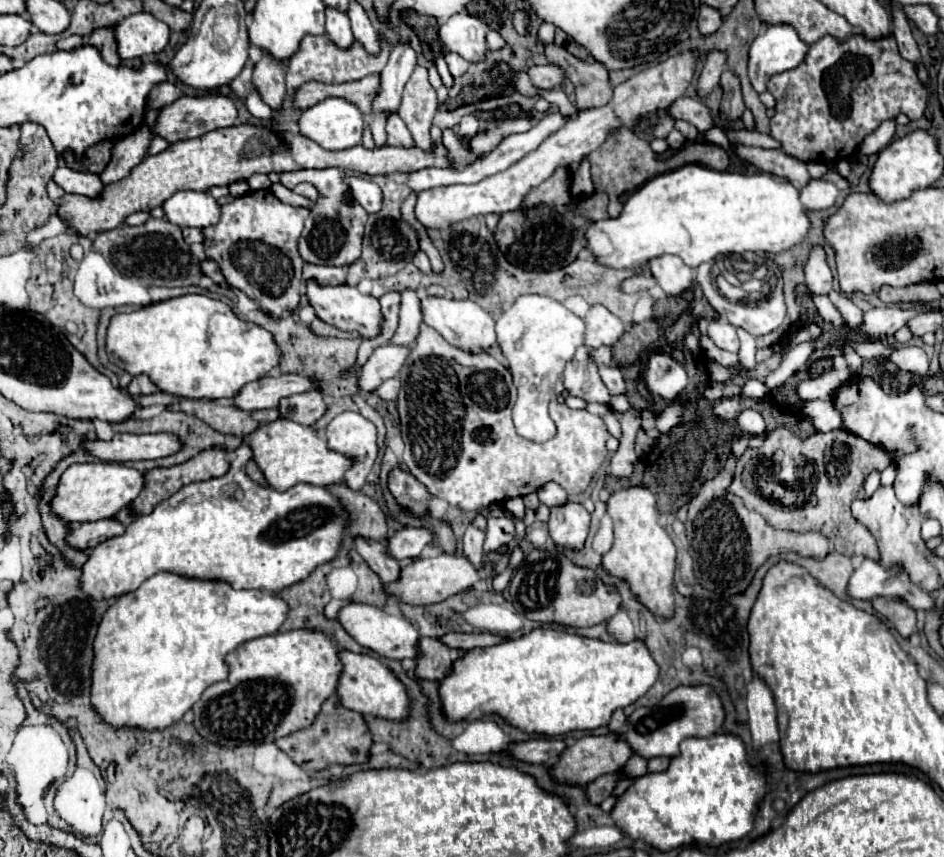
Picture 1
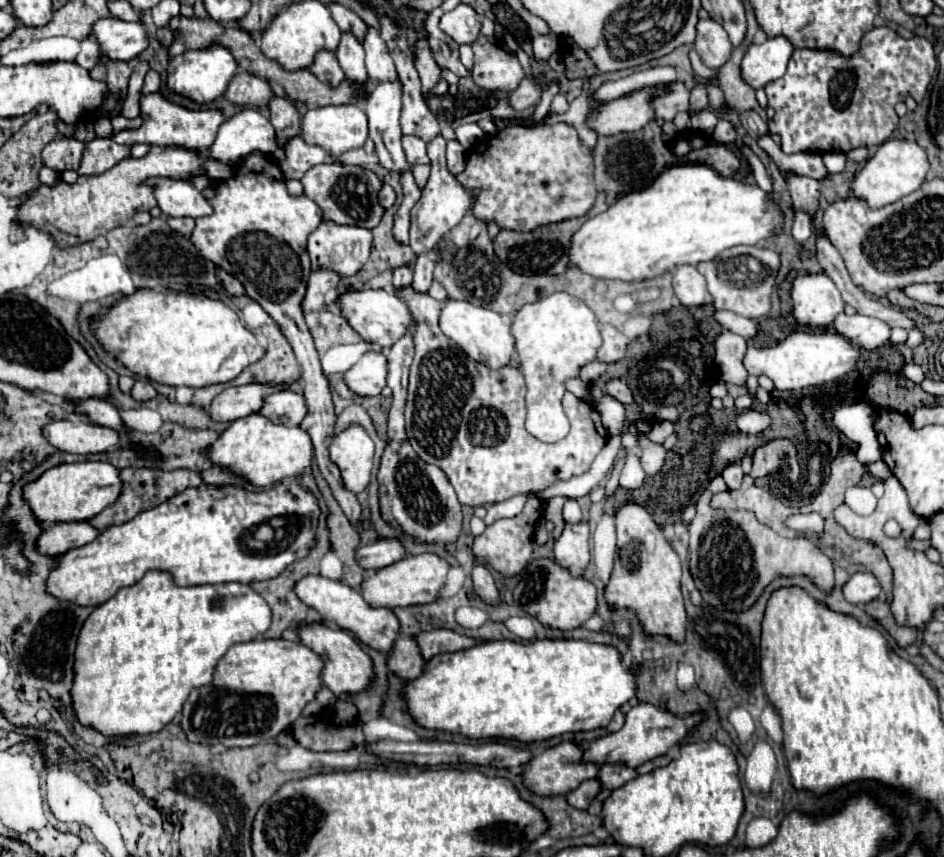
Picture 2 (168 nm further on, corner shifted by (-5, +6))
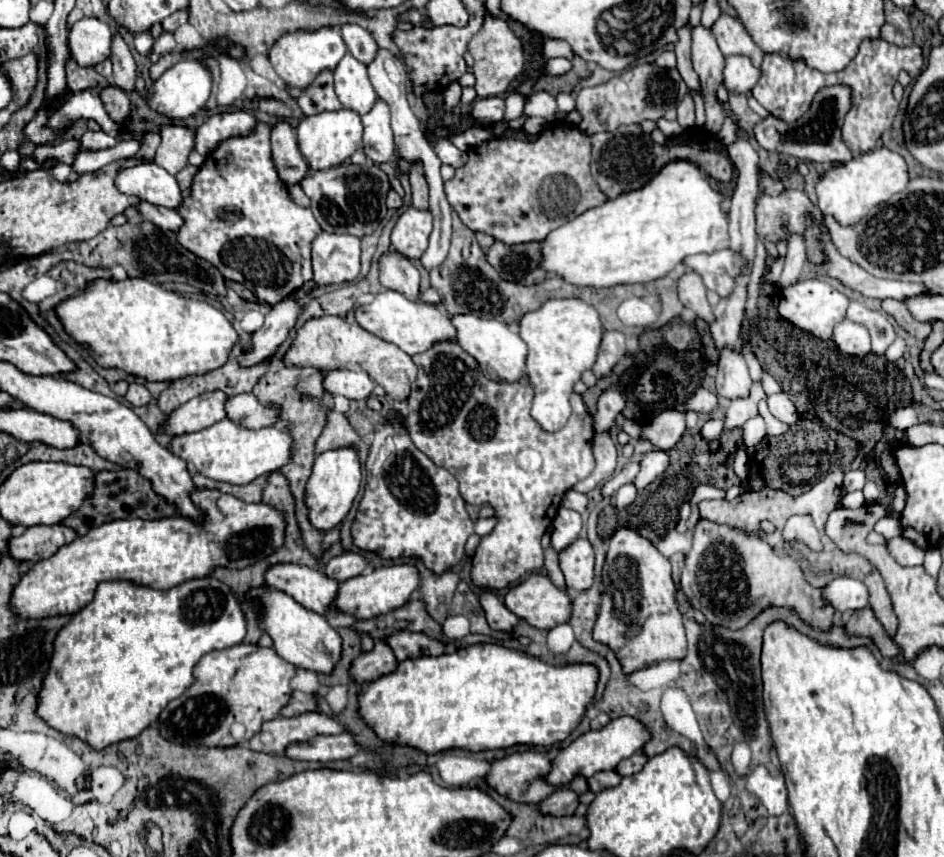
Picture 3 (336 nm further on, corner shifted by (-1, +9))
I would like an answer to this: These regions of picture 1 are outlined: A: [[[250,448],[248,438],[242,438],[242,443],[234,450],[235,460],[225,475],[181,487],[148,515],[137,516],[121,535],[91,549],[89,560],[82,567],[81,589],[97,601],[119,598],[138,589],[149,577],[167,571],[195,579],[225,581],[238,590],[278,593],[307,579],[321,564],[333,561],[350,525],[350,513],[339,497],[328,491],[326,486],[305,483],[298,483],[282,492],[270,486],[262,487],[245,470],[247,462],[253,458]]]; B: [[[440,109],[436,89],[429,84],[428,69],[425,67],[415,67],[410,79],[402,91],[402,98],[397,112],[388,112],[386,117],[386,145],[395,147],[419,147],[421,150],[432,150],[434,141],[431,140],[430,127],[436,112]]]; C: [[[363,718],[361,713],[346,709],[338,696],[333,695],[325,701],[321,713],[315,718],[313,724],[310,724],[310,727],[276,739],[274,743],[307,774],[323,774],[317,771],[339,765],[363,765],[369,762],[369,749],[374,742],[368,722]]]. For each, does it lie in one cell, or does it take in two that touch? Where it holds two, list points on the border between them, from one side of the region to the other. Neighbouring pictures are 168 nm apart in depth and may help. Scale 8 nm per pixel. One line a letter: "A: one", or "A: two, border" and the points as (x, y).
A: one
B: two, border (397, 112), (407, 129), (415, 145)
C: one

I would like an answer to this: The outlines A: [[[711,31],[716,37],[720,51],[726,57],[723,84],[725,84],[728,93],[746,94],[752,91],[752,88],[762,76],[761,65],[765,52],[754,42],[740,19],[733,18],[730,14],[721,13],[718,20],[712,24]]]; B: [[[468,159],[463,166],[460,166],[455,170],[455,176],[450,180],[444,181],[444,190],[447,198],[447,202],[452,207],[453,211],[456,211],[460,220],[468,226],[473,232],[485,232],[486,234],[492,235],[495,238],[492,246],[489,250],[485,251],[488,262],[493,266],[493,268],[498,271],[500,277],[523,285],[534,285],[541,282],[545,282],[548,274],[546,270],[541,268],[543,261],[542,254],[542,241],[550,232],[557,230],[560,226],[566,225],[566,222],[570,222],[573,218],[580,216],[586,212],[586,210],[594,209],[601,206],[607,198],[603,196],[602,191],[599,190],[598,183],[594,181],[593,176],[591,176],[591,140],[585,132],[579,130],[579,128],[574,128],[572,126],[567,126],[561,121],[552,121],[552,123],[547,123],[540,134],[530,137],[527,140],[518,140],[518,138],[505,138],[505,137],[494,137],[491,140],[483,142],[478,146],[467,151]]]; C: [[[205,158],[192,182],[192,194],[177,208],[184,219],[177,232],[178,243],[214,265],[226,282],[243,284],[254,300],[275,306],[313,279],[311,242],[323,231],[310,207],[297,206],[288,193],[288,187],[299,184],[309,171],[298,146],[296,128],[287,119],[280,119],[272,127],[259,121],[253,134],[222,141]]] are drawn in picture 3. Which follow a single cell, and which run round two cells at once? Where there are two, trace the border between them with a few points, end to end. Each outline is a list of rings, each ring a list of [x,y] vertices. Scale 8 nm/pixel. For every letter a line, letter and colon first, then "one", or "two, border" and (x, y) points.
A: two, border (726, 57), (730, 54), (744, 54), (756, 66), (760, 67)
B: two, border (495, 240), (499, 239), (510, 246), (524, 241), (541, 241)
C: two, border (271, 127), (269, 133), (271, 157), (277, 175), (287, 187)

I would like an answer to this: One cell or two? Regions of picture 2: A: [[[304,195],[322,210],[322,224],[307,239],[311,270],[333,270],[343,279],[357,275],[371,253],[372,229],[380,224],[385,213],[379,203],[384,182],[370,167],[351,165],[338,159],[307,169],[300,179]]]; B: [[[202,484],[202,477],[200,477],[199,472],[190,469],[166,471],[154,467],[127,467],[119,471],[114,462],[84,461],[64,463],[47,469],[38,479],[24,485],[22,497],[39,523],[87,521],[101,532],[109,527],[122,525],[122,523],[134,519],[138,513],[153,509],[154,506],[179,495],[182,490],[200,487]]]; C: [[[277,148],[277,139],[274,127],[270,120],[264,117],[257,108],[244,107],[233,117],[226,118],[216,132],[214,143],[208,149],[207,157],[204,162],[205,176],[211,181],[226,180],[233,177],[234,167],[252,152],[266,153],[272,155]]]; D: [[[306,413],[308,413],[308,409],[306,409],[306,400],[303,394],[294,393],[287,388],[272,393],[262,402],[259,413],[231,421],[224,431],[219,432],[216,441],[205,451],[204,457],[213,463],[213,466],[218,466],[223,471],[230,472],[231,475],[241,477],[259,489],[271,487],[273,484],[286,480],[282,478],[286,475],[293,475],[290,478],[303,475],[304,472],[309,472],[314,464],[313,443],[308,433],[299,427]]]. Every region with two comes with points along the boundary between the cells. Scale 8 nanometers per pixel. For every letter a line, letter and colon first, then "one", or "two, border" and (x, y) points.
A: two, border (323, 220), (333, 221), (337, 224), (361, 226), (371, 230)
B: two, border (119, 471), (118, 475), (121, 481), (120, 494), (111, 504), (87, 521)
C: two, border (208, 158), (214, 158), (233, 167)
D: two, border (258, 413), (275, 422), (298, 426)

